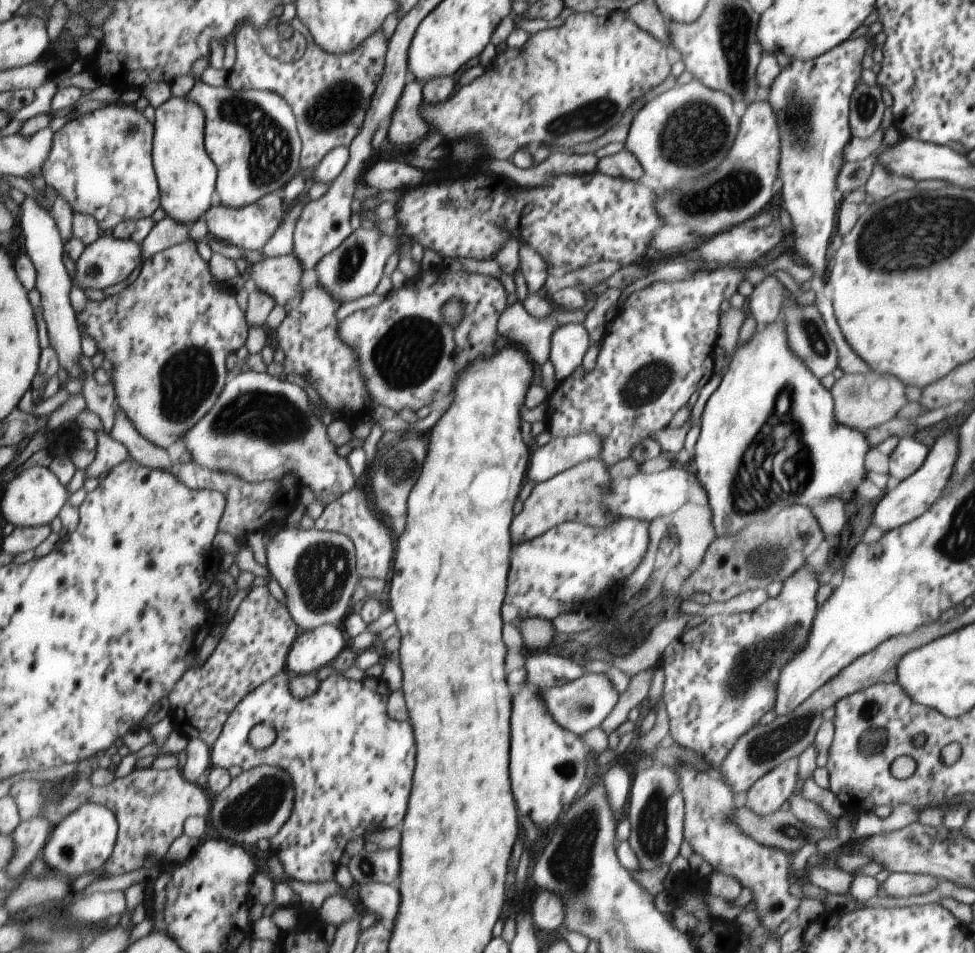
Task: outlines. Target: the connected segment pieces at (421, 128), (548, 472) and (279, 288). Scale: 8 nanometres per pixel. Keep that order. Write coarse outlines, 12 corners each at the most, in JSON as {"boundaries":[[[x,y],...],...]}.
{"boundaries":[[[410,77],[392,112],[387,142],[406,146],[433,130],[420,116],[423,83]],[[598,434],[552,438],[532,454],[540,484],[600,459]],[[296,254],[250,265],[257,288],[286,306],[302,288]]]}

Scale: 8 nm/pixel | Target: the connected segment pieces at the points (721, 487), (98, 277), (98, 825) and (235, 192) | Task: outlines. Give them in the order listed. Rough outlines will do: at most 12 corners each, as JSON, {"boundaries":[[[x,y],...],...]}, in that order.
{"boundaries":[[[782,317],[736,346],[693,456],[717,537],[848,503],[870,439]],[[104,236],[77,262],[84,290],[106,290],[142,266],[142,244]],[[85,804],[55,827],[42,858],[72,878],[115,855],[119,817]],[[198,82],[207,149],[232,208],[301,171],[299,117],[272,91]]]}

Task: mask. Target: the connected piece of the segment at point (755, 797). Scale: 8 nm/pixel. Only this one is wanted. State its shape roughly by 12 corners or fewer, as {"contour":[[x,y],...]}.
{"contour":[[798,756],[757,780],[746,794],[754,814],[780,810],[796,788]]}

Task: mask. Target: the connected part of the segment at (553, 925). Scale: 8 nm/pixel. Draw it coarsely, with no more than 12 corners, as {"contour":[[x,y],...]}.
{"contour":[[541,890],[533,902],[538,930],[549,933],[564,922],[562,898]]}

